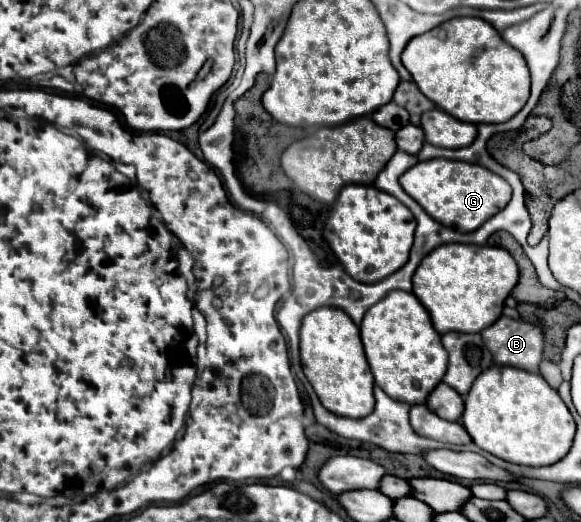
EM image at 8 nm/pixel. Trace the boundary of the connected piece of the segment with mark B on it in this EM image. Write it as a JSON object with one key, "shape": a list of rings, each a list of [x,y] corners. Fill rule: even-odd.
{"shape":[[[501,316],[495,324],[485,328],[481,336],[495,364],[537,372],[543,360],[543,330],[539,326]]]}

